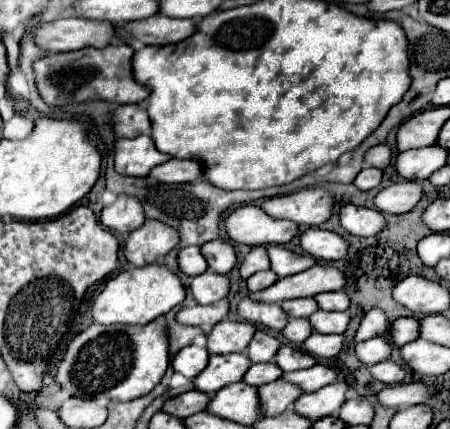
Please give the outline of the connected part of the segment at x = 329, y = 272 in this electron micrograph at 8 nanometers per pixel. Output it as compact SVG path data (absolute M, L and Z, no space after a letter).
M314 265L298 275L282 277L270 289L262 289L258 293L250 293L250 299L258 303L282 303L286 299L298 297L314 297L324 291L340 291L344 289L344 275L336 267Z

